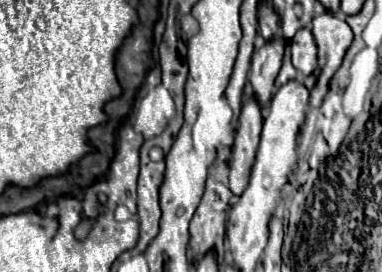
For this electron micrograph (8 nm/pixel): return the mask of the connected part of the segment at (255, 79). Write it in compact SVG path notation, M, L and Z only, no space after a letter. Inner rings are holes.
M273 39L265 47L261 47L253 53L249 81L253 85L255 101L261 107L267 107L269 101L271 101L273 87L275 87L275 77L279 73L281 59L283 59L283 45L285 43L281 39Z

